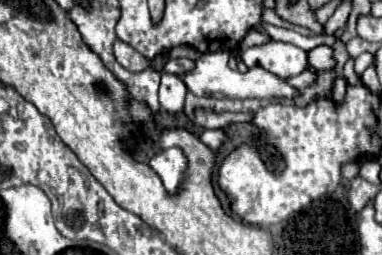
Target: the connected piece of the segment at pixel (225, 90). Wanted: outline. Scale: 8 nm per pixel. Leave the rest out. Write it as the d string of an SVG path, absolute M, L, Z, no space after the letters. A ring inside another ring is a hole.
M210 52L196 60L196 66L190 72L180 74L186 88L194 96L212 96L212 98L292 98L298 94L296 88L288 86L282 78L270 74L264 68L250 68L248 72L238 72L228 66L228 52Z

